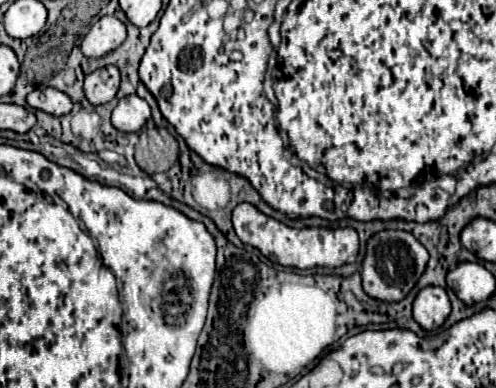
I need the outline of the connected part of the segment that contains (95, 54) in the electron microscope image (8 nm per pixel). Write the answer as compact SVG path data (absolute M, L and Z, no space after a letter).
M103 16L83 38L81 50L87 58L101 58L123 44L127 38L125 24L113 16Z

